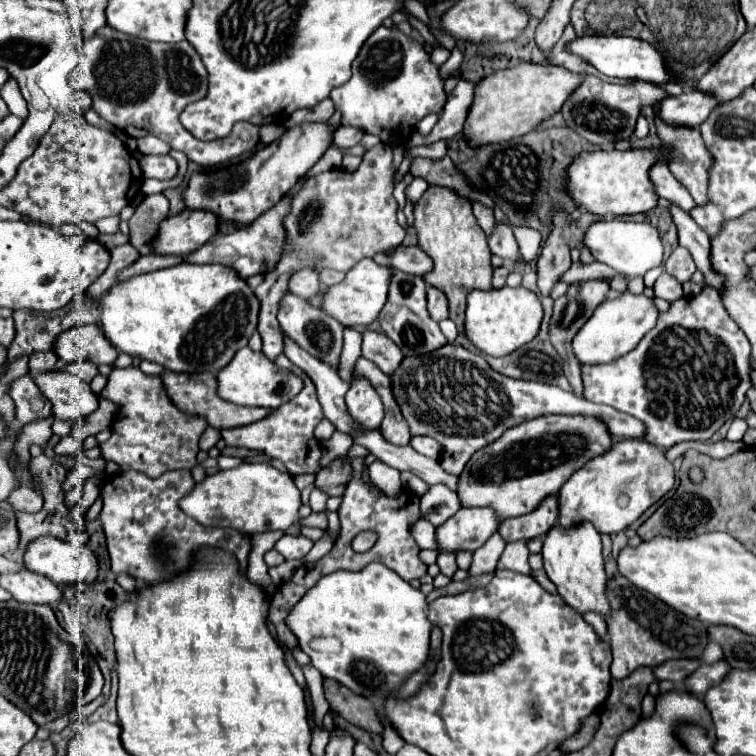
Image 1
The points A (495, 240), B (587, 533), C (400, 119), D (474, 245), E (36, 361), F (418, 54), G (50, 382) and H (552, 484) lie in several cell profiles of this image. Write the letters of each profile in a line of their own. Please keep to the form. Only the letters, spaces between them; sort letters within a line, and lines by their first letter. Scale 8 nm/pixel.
A
B
C F
D
E
G
H

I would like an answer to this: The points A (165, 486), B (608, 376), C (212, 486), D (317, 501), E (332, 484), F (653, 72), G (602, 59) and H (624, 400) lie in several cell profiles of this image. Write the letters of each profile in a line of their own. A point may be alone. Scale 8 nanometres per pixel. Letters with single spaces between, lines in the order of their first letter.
A
B H
C
D
E
F G

